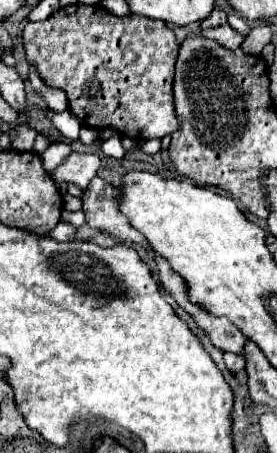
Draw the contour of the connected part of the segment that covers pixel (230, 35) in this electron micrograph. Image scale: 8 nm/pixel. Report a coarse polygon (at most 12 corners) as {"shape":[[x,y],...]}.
{"shape":[[230,25],[204,29],[202,35],[226,49],[238,49],[246,35]]}

